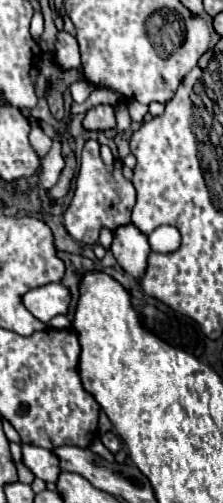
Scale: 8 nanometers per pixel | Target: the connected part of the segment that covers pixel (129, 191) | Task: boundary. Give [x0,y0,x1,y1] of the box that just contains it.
[63,139,135,245]

